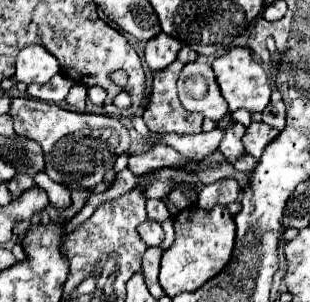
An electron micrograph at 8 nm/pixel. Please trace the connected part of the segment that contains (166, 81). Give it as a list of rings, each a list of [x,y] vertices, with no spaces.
[[[175,60],[169,68],[155,74],[149,106],[143,113],[143,120],[151,132],[193,134],[201,132],[203,116],[197,112],[187,112],[175,90],[175,82],[185,64]]]

